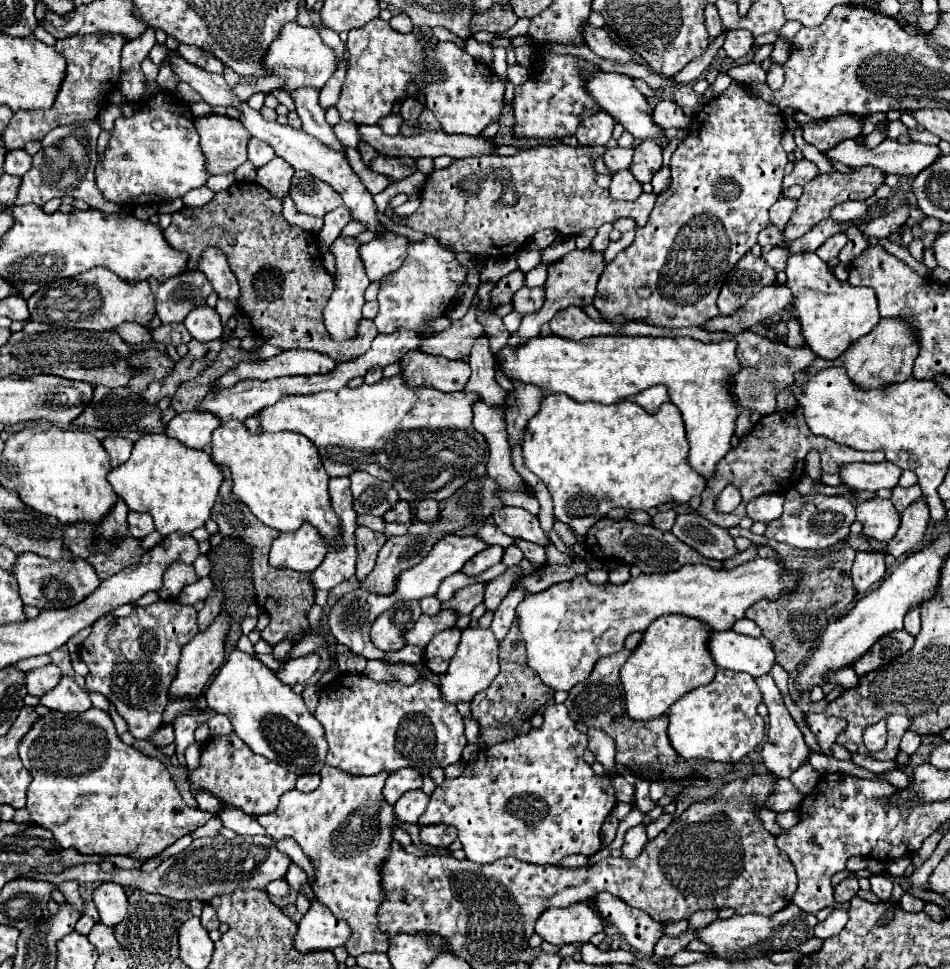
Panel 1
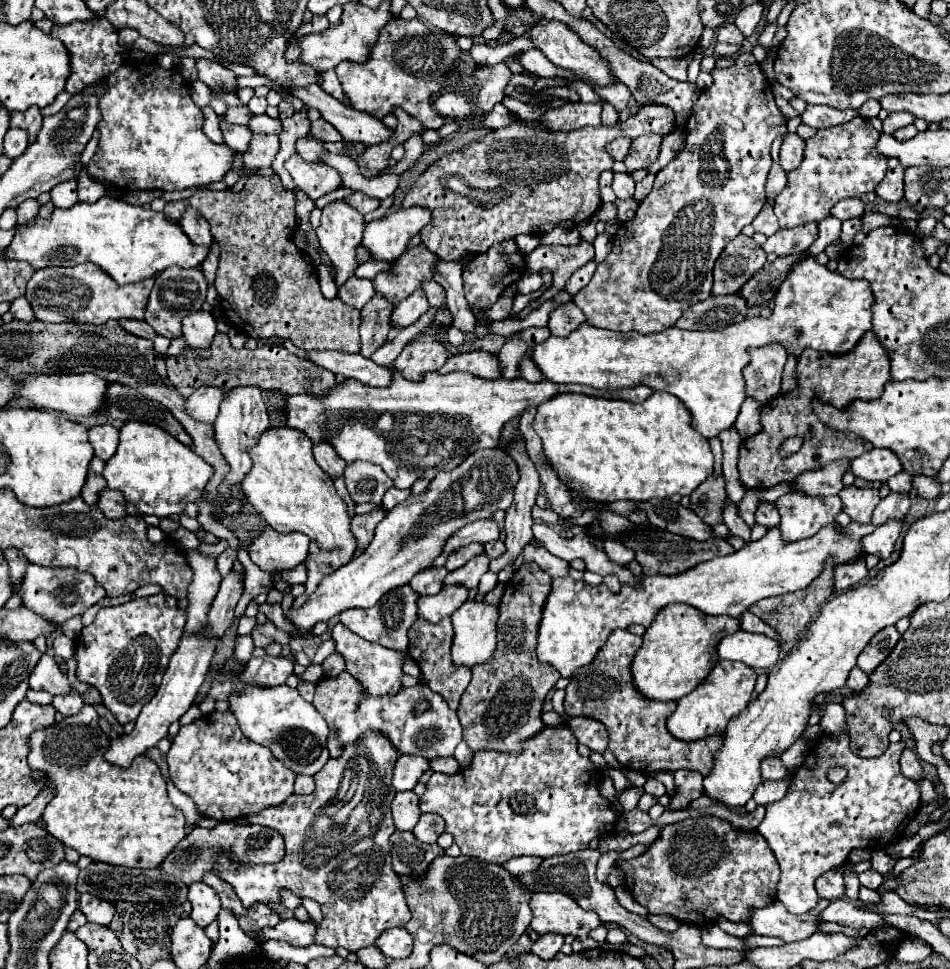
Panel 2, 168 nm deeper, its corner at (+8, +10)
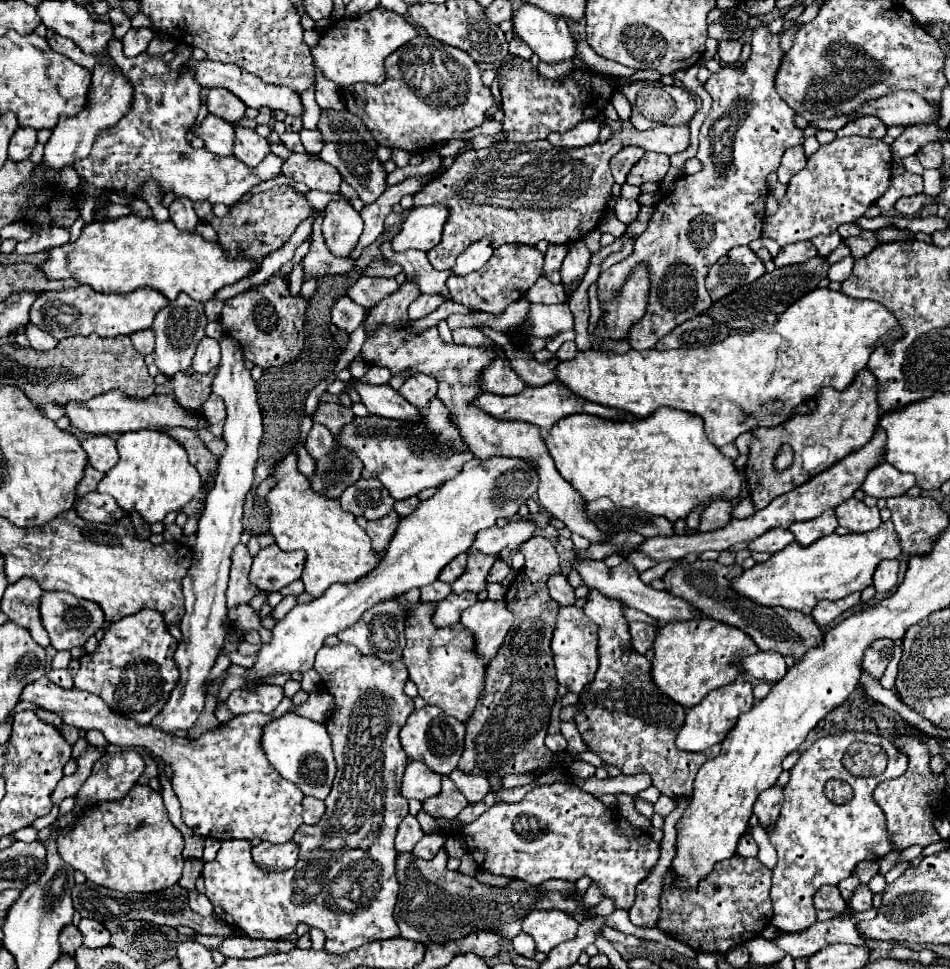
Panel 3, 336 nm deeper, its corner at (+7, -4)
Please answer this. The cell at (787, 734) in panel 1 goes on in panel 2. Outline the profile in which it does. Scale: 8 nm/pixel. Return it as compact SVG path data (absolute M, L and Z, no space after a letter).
M774 754L774 756L766 756L762 760L762 778L764 780L780 780L786 776L786 766L780 758L780 754Z

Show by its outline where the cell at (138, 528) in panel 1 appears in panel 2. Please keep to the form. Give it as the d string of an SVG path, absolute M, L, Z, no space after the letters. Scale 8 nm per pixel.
M104 488L100 492L100 502L98 502L98 508L112 520L120 520L120 518L126 518L126 500L124 496L118 492L118 490L110 490L110 488Z

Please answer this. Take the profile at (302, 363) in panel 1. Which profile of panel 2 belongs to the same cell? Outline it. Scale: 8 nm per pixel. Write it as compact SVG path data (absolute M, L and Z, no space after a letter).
M308 350L306 360L322 366L334 374L342 374L346 378L354 378L368 386L388 386L392 370L386 366L378 366L362 354L346 354L338 350Z

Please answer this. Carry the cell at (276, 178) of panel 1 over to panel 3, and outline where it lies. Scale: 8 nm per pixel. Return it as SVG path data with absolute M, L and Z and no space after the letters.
M235 126L233 134L233 156L249 166L257 166L265 154L269 154L269 140L259 136L253 128Z

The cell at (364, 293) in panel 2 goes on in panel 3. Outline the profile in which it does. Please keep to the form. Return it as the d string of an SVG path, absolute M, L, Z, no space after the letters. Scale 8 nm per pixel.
M343 296L331 310L331 322L347 334L351 334L361 324L363 318L365 318L365 308L351 302L347 296Z

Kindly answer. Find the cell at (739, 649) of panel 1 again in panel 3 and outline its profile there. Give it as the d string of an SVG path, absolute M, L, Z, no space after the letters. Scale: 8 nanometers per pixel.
M757 652L753 656L747 656L743 660L743 670L749 672L755 680L765 680L765 682L777 682L785 676L787 664L785 658L777 652Z

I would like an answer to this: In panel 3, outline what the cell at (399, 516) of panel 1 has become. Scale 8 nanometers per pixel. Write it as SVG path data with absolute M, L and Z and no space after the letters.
M411 496L409 500L399 500L395 502L395 512L403 518L407 514L413 514L413 510L419 506L419 498L417 496Z

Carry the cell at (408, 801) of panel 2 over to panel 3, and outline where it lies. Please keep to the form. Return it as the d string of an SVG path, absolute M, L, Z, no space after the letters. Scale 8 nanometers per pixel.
M407 816L399 830L397 830L397 838L395 838L395 848L397 852L411 852L413 846L423 838L423 830L419 826L419 822L415 820L415 816Z

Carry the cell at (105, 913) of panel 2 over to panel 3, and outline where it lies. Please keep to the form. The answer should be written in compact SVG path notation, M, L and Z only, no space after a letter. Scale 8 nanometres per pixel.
M81 918L79 930L83 934L83 946L85 948L105 948L109 944L109 932L97 920Z

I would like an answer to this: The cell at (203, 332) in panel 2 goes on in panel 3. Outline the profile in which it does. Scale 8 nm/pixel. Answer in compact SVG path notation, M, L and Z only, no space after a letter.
M213 338L201 340L191 368L199 374L207 374L207 372L213 372L217 366L219 366L219 342Z

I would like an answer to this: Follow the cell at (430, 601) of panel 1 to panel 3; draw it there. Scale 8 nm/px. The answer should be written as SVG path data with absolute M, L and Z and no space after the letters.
M437 580L437 582L421 588L421 602L439 602L447 594L451 594L451 584Z

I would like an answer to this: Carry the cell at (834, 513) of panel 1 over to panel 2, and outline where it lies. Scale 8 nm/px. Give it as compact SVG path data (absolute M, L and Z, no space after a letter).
M788 492L776 500L780 512L778 530L784 540L802 540L816 534L820 528L834 524L836 514L842 510L842 500L838 496L808 496L798 492Z

